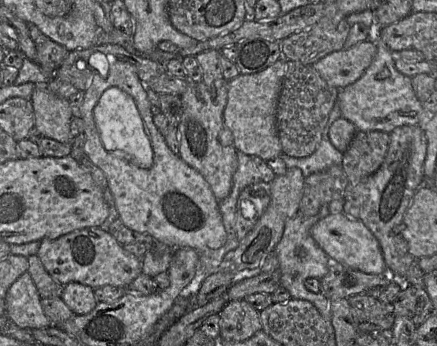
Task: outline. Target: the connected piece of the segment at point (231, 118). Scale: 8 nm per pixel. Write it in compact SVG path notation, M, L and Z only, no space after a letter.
M279 59L260 72L240 74L228 82L228 102L223 112L223 121L232 133L233 146L237 151L258 156L265 161L283 153L276 126L276 109L287 61L291 60Z

